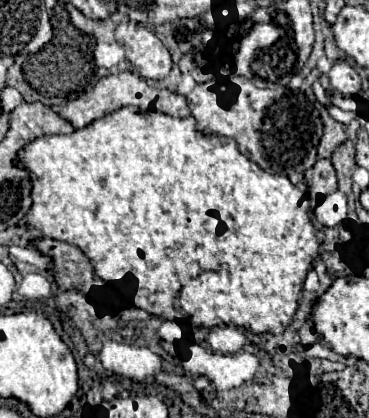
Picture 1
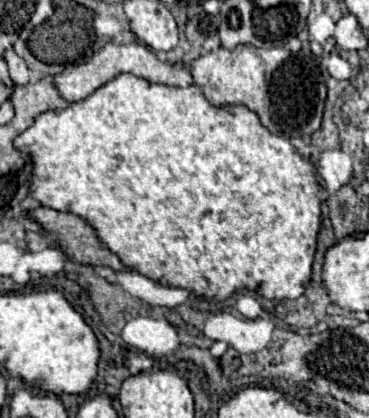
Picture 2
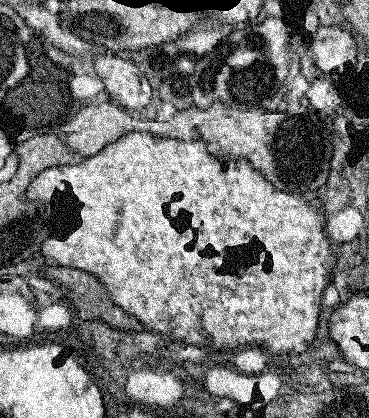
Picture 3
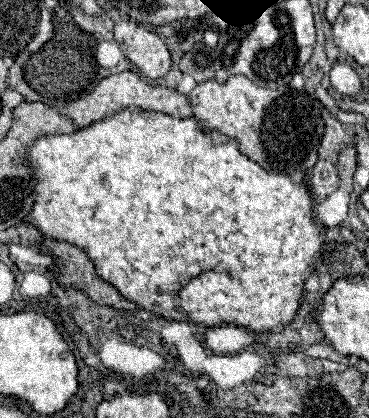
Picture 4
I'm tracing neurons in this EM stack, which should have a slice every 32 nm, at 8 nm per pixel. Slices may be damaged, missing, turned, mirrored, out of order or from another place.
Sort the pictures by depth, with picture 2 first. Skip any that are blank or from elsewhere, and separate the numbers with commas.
2, 3, 1, 4

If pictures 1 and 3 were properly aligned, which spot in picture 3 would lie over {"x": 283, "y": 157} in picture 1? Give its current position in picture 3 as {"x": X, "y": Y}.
{"x": 298, "y": 174}

